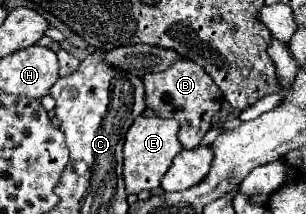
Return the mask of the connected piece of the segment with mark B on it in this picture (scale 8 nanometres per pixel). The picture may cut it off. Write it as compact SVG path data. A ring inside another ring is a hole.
M181 59L181 61L175 61L169 69L161 71L161 73L147 73L143 77L143 85L145 85L147 107L151 111L155 111L157 117L175 119L181 125L179 141L181 141L183 149L199 147L201 139L211 129L213 115L219 111L221 101L223 101L219 87L205 73L205 69L197 63Z

